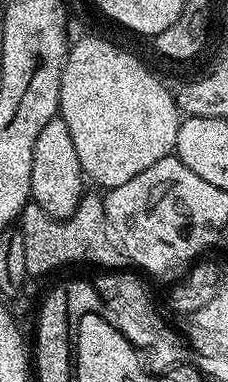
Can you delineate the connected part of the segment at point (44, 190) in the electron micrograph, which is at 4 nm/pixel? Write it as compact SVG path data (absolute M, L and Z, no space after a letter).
M58 115L52 117L46 127L42 127L42 132L38 134L38 143L34 143L30 187L34 204L42 207L42 211L50 216L59 218L71 215L86 192L86 178L78 163L78 151L74 147L70 127L66 127L66 123Z

